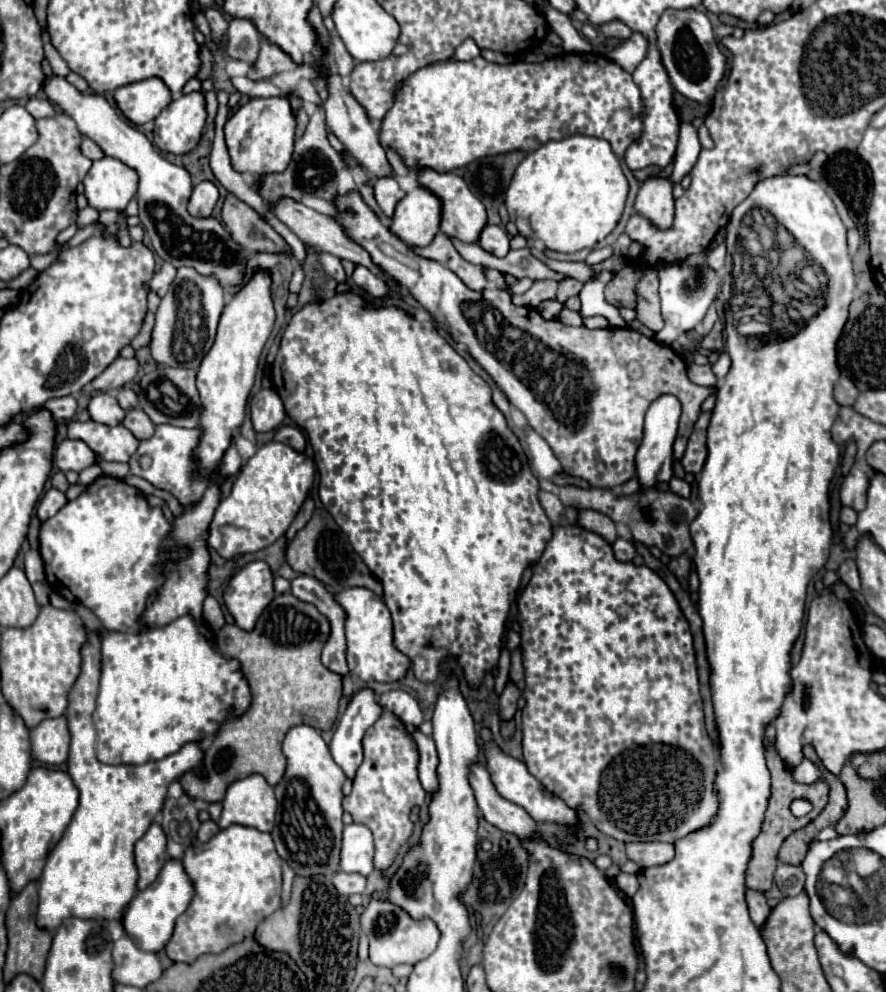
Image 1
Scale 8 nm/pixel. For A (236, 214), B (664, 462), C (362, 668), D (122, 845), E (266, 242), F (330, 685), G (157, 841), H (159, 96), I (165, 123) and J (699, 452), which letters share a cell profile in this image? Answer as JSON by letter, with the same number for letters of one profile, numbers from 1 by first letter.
{"A":1,"B":2,"C":3,"D":4,"E":1,"F":5,"G":6,"H":7,"I":8,"J":9}

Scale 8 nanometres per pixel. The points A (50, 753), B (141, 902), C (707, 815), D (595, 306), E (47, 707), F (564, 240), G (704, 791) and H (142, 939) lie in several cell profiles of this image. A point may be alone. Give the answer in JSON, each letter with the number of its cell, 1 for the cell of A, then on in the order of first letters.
{"A":1,"B":2,"C":3,"D":4,"E":5,"F":6,"G":3,"H":2}

